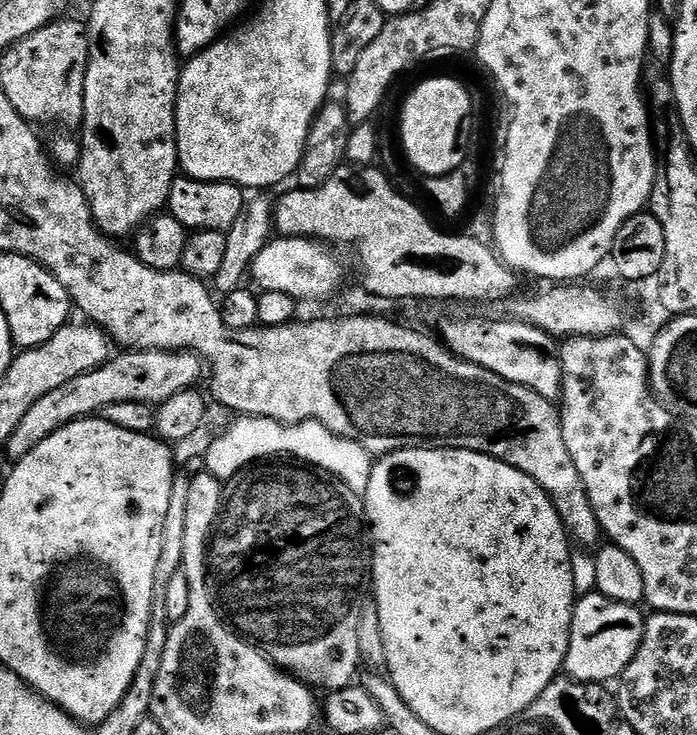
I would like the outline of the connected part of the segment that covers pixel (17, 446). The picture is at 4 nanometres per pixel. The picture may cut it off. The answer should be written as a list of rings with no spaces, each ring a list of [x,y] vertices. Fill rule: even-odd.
[[[124,350],[121,356],[113,355],[100,368],[90,370],[73,378],[53,390],[22,418],[17,429],[10,434],[6,445],[9,461],[21,460],[34,450],[50,434],[60,428],[73,424],[75,420],[95,417],[103,408],[112,408],[115,404],[153,404],[159,406],[174,398],[180,392],[195,389],[200,380],[202,361],[195,352],[154,352],[151,350]]]

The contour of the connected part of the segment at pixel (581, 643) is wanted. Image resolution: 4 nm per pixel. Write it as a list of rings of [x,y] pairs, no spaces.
[[[585,593],[573,607],[572,613],[572,626],[569,632],[569,640],[568,640],[568,650],[567,650],[567,658],[564,660],[564,670],[565,673],[574,680],[578,681],[586,681],[588,683],[609,683],[614,678],[619,679],[623,677],[625,670],[628,668],[630,662],[633,661],[634,657],[637,656],[637,652],[640,649],[640,644],[644,641],[644,626],[646,623],[645,613],[640,612],[640,608],[637,605],[626,604],[626,603],[614,603],[610,599],[606,599],[604,595],[600,593]]]

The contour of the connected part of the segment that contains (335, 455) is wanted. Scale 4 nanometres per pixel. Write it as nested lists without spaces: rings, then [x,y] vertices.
[[[260,416],[241,417],[239,422],[241,425],[236,430],[218,437],[206,452],[205,469],[221,482],[228,482],[238,472],[243,473],[260,461],[290,457],[325,469],[346,482],[350,489],[361,496],[369,488],[374,463],[373,456],[369,454],[371,451],[365,445],[349,440],[348,437],[334,435],[326,425],[316,420],[287,425]]]

